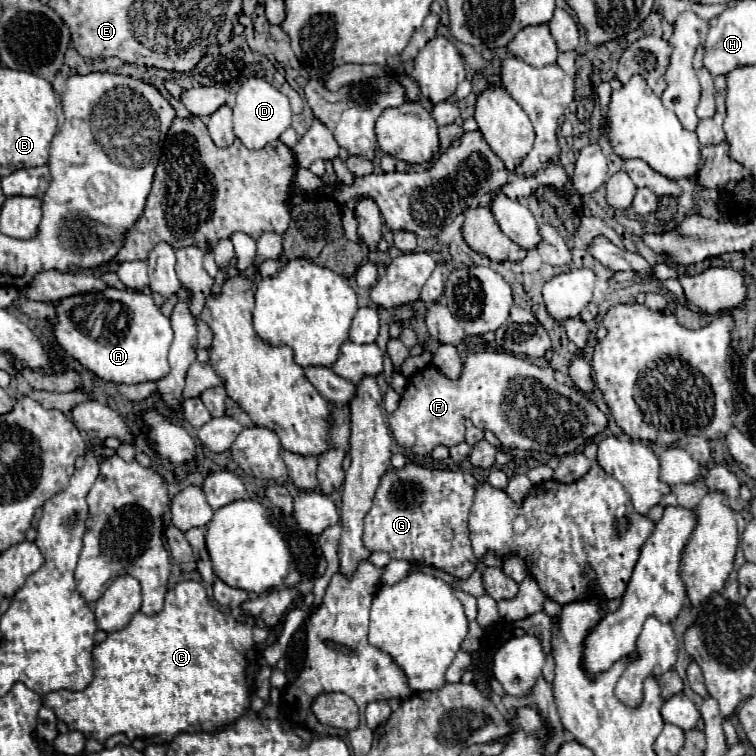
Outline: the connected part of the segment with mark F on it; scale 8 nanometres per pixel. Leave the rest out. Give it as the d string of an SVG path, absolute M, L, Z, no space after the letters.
M474 351L470 353L464 363L462 363L462 373L458 379L448 379L440 369L434 365L424 367L416 371L406 385L406 391L402 393L400 405L394 413L390 413L388 423L390 431L396 439L396 443L412 451L414 455L428 457L434 447L444 445L444 447L454 447L458 443L464 443L464 423L462 419L468 417L472 419L472 425L482 429L482 431L492 431L504 447L518 447L518 449L534 449L540 453L548 455L568 455L572 451L582 449L588 443L588 433L590 439L598 433L602 433L608 425L606 415L580 391L560 385L554 379L554 369L548 367L538 367L530 363L524 357L516 357L506 351Z

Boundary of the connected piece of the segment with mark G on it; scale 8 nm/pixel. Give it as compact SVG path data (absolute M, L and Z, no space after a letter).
M412 463L400 471L388 469L378 485L372 515L364 517L366 549L386 551L392 559L404 559L414 565L432 565L462 579L470 577L478 565L468 531L474 491L476 479L464 471L426 469Z

